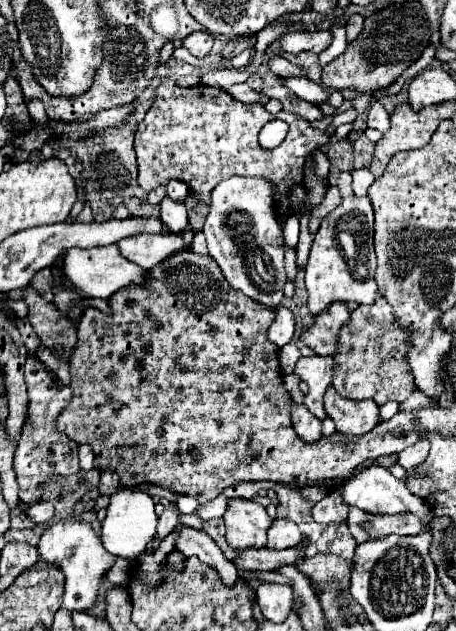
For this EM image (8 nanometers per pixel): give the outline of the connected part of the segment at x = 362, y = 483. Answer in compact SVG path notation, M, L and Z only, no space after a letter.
M370 465L348 481L334 481L334 489L342 495L344 503L348 503L352 507L358 507L362 511L368 511L368 513L390 513L390 515L394 515L394 513L414 513L416 517L422 519L422 523L426 527L430 527L432 521L434 521L434 513L432 513L430 505L426 505L426 501L422 501L422 497L412 495L406 489L404 481L396 479L388 469L384 469L380 465Z

